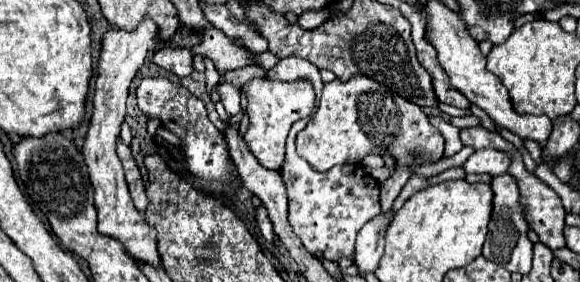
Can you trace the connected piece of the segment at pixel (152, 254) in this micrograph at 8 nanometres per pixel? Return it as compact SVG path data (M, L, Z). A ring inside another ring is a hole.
M146 18L136 28L136 32L108 30L106 36L102 36L102 50L98 56L98 78L96 78L94 100L92 100L92 118L90 118L90 128L82 148L88 174L96 192L94 200L98 210L98 232L120 240L134 260L146 262L152 266L160 266L160 258L156 250L156 232L146 224L144 216L134 208L134 202L130 200L124 168L116 156L116 138L120 134L120 124L124 122L124 116L126 116L126 98L128 98L128 86L132 78L142 68L148 52L154 52L166 44L192 48L200 44L200 34L180 24L178 32L170 40L160 40L158 26L150 18Z

